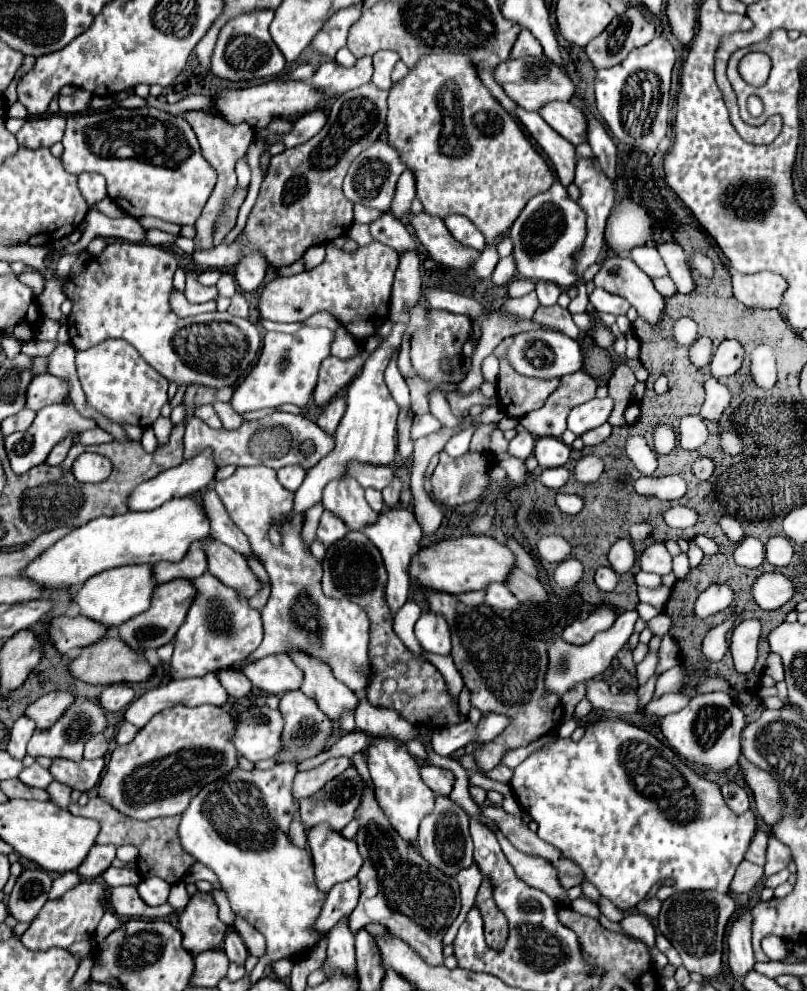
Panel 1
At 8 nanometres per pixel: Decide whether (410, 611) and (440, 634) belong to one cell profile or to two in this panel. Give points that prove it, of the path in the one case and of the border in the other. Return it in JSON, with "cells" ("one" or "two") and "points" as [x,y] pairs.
{"cells":"two","points":[[421,613],[420,618],[418,619],[418,622],[415,626],[415,634],[418,638],[418,641],[420,642],[421,648]]}

